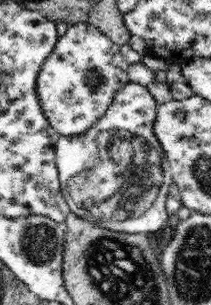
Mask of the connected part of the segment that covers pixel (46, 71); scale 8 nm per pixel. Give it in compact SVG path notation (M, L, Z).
M88 23L70 24L66 33L58 38L54 52L46 58L37 78L37 93L47 122L60 136L81 134L91 128L111 106L115 95L129 83L130 64L123 59L120 46L97 27Z

